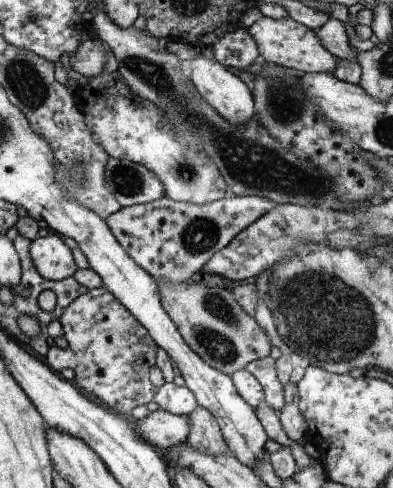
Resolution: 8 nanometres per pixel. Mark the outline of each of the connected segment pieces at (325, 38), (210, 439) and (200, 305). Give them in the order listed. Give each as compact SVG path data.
M332 17L317 31L321 43L339 59L344 59L352 63L358 63L358 54L351 47L348 34L344 29L344 24L339 19Z
M198 405L192 414L187 415L190 421L190 432L188 442L195 449L202 452L232 453L227 448L220 425L216 417L203 406Z
M193 280L188 283L158 283L159 293L162 295L163 306L167 313L175 321L180 334L186 339L188 346L191 346L196 354L199 354L204 362L215 367L216 370L225 375L233 375L236 371L250 365L252 360L267 357L270 354L270 340L264 330L256 323L254 316L240 306L233 291L220 289L218 287L205 287Z

